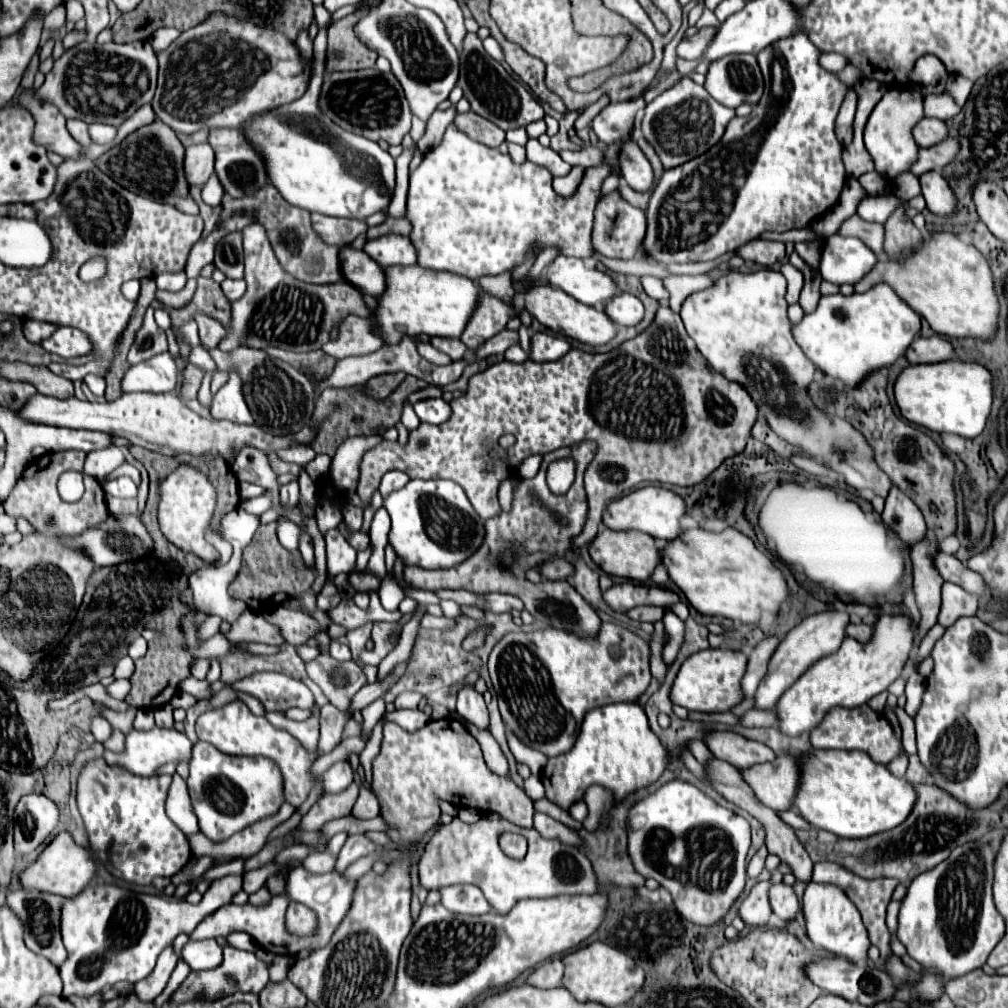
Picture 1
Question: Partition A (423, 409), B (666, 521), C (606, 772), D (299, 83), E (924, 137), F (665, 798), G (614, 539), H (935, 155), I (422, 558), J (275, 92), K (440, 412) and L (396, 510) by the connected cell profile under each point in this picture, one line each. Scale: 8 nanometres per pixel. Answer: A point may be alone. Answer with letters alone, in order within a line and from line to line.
A K
B
C
D J
E
F
G
H
I L

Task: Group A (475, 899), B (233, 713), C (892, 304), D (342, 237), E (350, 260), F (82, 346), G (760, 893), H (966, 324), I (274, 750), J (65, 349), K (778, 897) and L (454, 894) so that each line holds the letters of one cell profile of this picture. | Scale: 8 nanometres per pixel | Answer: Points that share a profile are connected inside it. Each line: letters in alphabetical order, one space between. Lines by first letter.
A L
B I
C
D
E
F J
G
H
K

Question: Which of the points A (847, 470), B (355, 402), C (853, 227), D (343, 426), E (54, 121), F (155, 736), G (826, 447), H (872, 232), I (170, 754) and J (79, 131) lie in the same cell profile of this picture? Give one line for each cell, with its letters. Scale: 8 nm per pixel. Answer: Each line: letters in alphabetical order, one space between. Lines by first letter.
A G
B D
C H
E
F I
J

